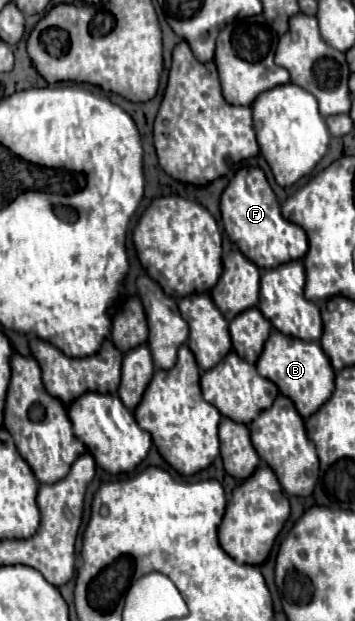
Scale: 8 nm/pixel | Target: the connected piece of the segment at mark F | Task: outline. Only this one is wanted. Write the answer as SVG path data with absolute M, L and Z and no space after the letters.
M242 167L228 183L220 197L220 211L224 231L234 245L260 269L274 269L276 265L302 259L308 251L308 237L300 225L292 225L280 213L280 205L268 179L260 167Z

